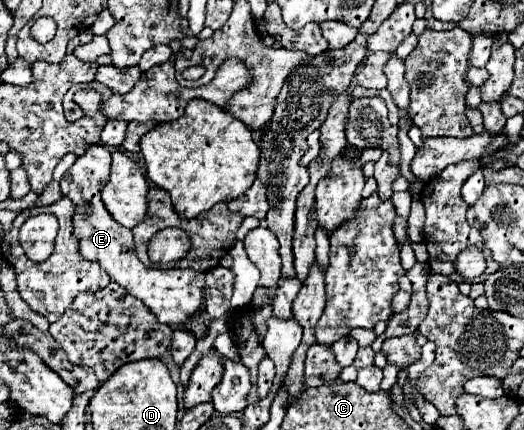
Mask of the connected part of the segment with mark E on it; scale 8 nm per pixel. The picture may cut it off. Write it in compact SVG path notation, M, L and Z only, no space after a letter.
M96 145L88 149L76 163L64 173L60 181L62 195L70 197L76 203L74 215L74 233L80 239L80 253L88 261L98 261L102 269L110 275L112 281L122 285L128 293L142 299L144 305L158 317L158 321L166 325L180 325L188 317L194 317L202 305L204 291L204 275L194 269L154 269L142 265L142 261L134 253L132 231L118 225L102 205L100 193L110 173L110 151L104 145Z

